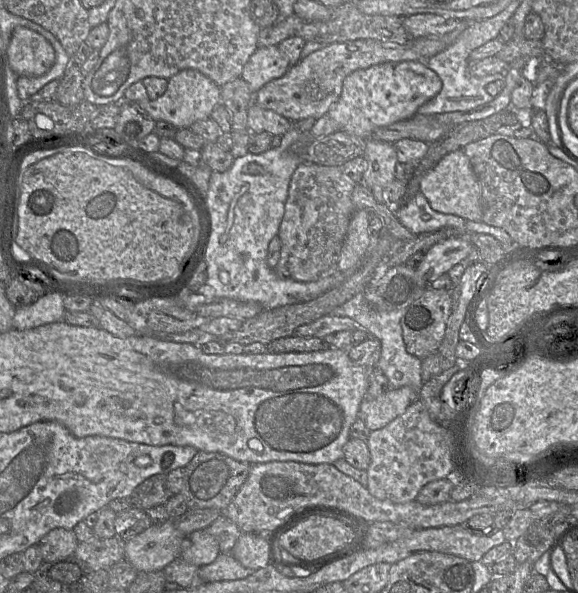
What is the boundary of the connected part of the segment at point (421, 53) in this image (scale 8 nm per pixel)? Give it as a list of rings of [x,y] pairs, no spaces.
[[[460,22],[453,31],[444,35],[411,38],[405,44],[374,39],[357,39],[328,44],[292,65],[282,77],[265,84],[253,95],[253,103],[262,109],[272,110],[291,122],[308,117],[317,120],[327,114],[330,107],[338,100],[344,79],[353,71],[385,62],[426,61],[454,43],[464,30],[465,23],[468,22]]]

